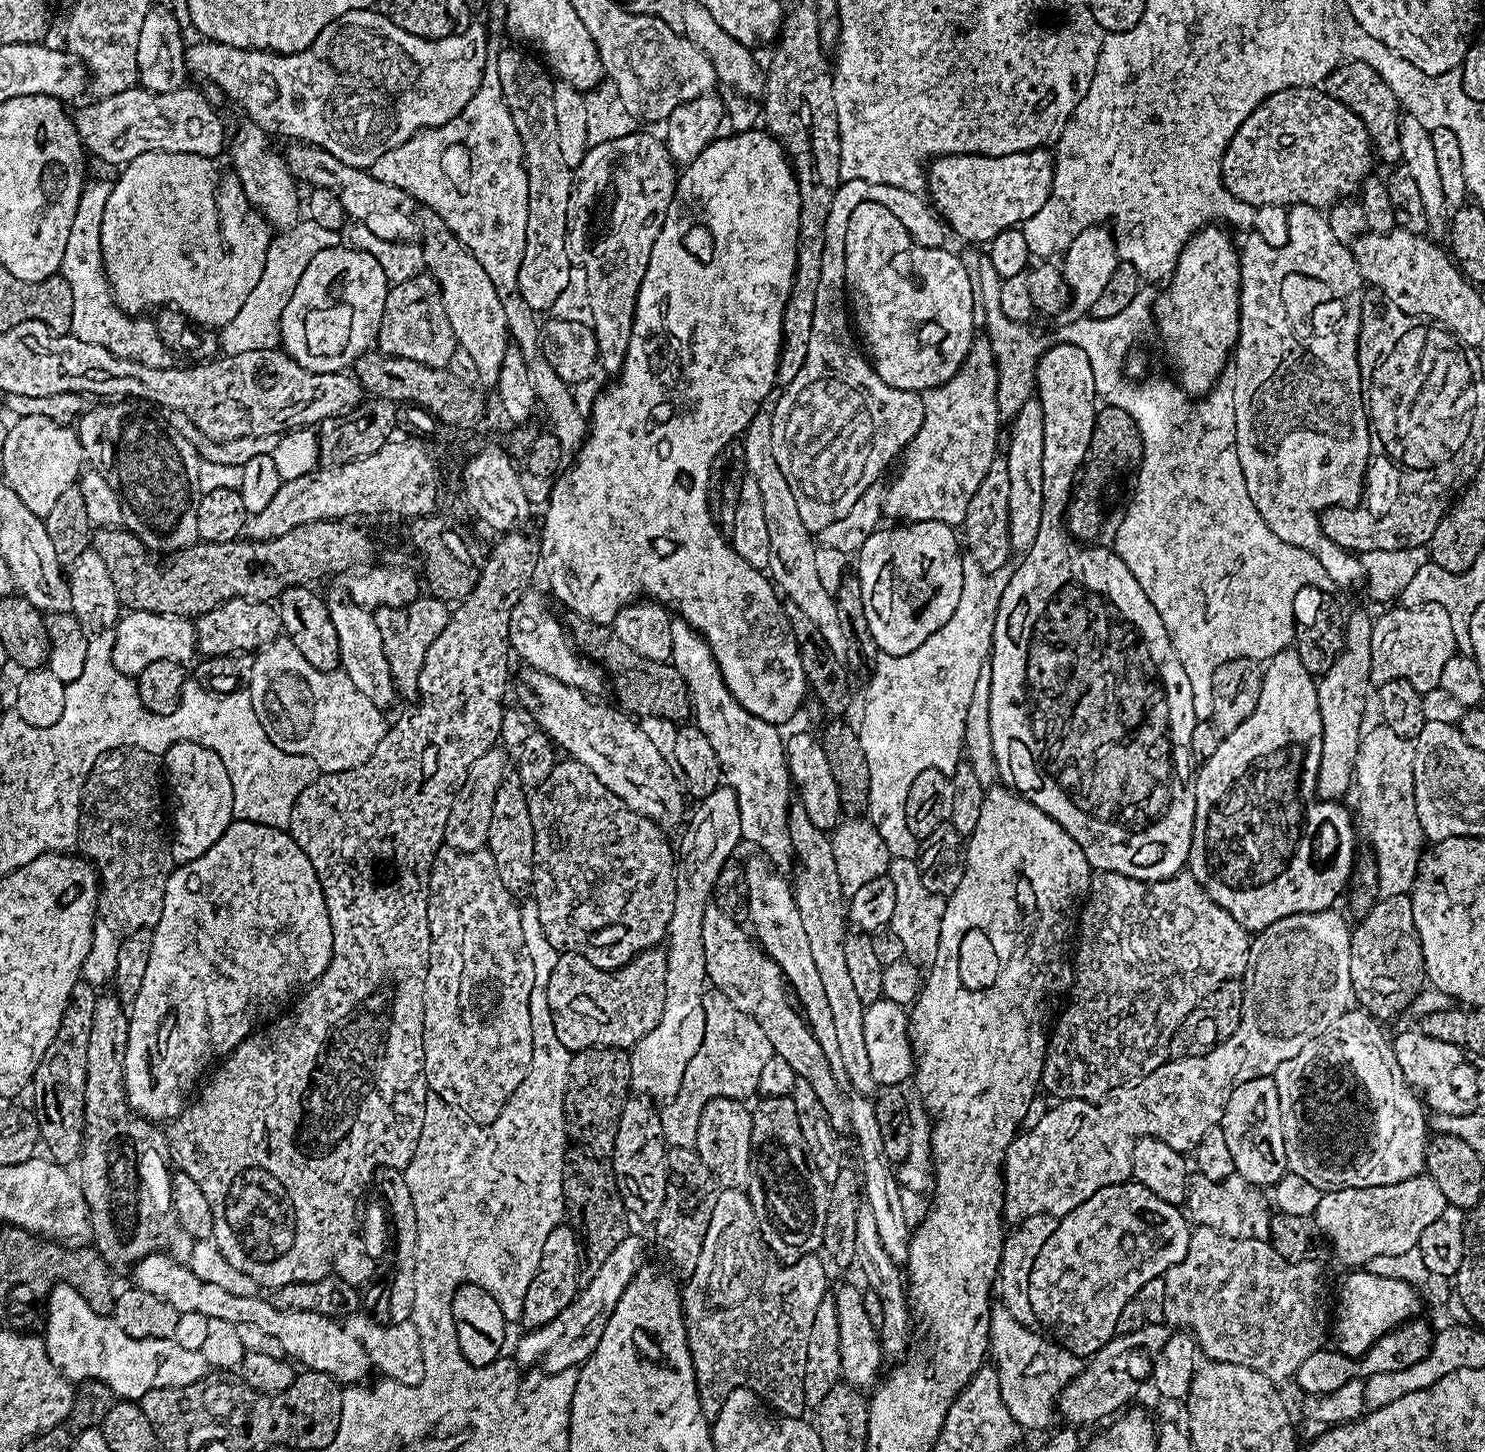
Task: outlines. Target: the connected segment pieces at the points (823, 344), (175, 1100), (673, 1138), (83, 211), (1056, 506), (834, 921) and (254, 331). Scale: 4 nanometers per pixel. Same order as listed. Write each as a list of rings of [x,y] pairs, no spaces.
[[[845,180],[833,193],[832,215],[824,227],[821,273],[806,360],[794,382],[780,392],[780,397],[775,397],[776,408],[771,409],[774,462],[870,454],[866,448],[862,448],[862,444],[876,445],[876,412],[872,412],[876,404],[888,404],[888,420],[900,420],[900,440],[904,440],[904,428],[920,428],[921,393],[898,390],[878,378],[876,369],[862,355],[850,331],[850,301],[846,295],[846,226],[850,214],[857,206],[862,206],[862,202],[878,202],[886,206],[894,218],[906,226],[914,242],[927,248],[945,247],[946,225],[943,219],[933,211],[925,197],[924,201],[908,191],[907,187]]]
[[[233,819],[222,834],[222,838],[218,838],[218,842],[214,842],[214,846],[206,850],[206,854],[173,869],[173,872],[171,869],[167,873],[162,918],[157,922],[150,936],[146,978],[142,978],[142,990],[138,990],[130,1006],[127,1039],[122,1045],[124,1094],[127,1106],[136,1116],[148,1122],[155,1122],[154,1120],[168,1122],[178,1116],[181,1108],[186,1104],[183,1092],[195,1082],[196,1076],[203,1077],[217,1061],[232,1052],[247,1036],[252,1035],[261,1022],[271,1021],[301,991],[300,983],[308,986],[317,980],[326,970],[332,953],[332,931],[316,872],[310,866],[306,856],[302,854],[300,847],[292,842],[291,835],[287,831],[271,828],[265,824],[255,824],[249,820]]]
[[[713,991],[705,995],[704,1017],[706,1026],[704,1027],[704,1037],[690,1062],[686,1066],[686,1074],[682,1086],[677,1090],[675,1096],[663,1105],[660,1112],[660,1135],[664,1138],[664,1143],[668,1148],[695,1148],[698,1138],[698,1122],[700,1115],[713,1100],[738,1100],[747,1101],[747,1096],[755,1097],[759,1086],[759,1078],[762,1073],[762,1066],[770,1061],[773,1055],[770,1042],[766,1040],[765,1034],[758,1028],[758,1023],[736,1010],[734,1006],[720,992]]]
[[[89,179],[85,183],[78,198],[78,210],[74,210],[74,223],[66,238],[66,254],[62,254],[59,275],[70,282],[70,294],[74,294],[71,335],[77,336],[82,342],[105,347],[110,354],[120,359],[133,360],[150,367],[167,368],[170,353],[162,342],[155,323],[151,319],[133,318],[117,303],[104,271],[102,218],[106,214],[106,202],[112,193],[112,186],[111,179]]]
[[[1074,402],[1074,414],[1066,414],[1064,412],[1064,422],[1062,422],[1062,428],[1056,428],[1050,430],[1047,438],[1044,439],[1044,445],[1042,446],[1042,490],[1044,491],[1044,501],[1042,502],[1042,522],[1040,523],[1040,529],[1038,530],[1038,538],[1034,542],[1034,546],[1028,549],[1026,555],[1023,557],[1024,560],[1016,568],[1016,573],[1013,576],[1007,577],[1004,593],[1000,596],[1000,605],[998,606],[998,614],[996,615],[996,621],[994,622],[994,634],[992,635],[992,650],[990,653],[990,672],[992,668],[992,681],[988,684],[988,736],[992,739],[992,756],[996,759],[996,768],[1000,771],[1000,776],[1005,785],[1011,791],[1015,792],[1017,796],[1023,796],[1024,799],[1028,800],[1034,806],[1038,806],[1038,810],[1042,810],[1046,815],[1049,816],[1054,822],[1058,822],[1058,826],[1062,826],[1066,830],[1066,834],[1070,834],[1070,838],[1074,838],[1074,842],[1080,841],[1082,834],[1086,834],[1094,822],[1096,824],[1102,824],[1106,830],[1110,830],[1110,842],[1120,842],[1120,854],[1122,850],[1126,850],[1126,846],[1130,846],[1136,838],[1142,838],[1146,840],[1146,834],[1152,832],[1152,830],[1158,830],[1158,826],[1164,826],[1164,822],[1168,822],[1168,814],[1170,810],[1174,808],[1174,802],[1176,802],[1176,796],[1174,792],[1170,790],[1170,782],[1174,782],[1178,776],[1184,776],[1182,774],[1182,768],[1186,766],[1194,766],[1192,758],[1192,748],[1190,747],[1190,740],[1178,740],[1176,736],[1191,736],[1186,734],[1182,730],[1174,730],[1174,722],[1172,722],[1172,712],[1170,710],[1170,696],[1190,696],[1190,678],[1186,678],[1186,670],[1182,666],[1182,662],[1178,658],[1178,654],[1174,650],[1174,646],[1170,642],[1168,637],[1168,631],[1166,626],[1162,622],[1162,618],[1158,614],[1158,610],[1154,610],[1154,606],[1150,602],[1150,598],[1146,598],[1146,594],[1142,590],[1142,586],[1138,582],[1138,578],[1134,578],[1134,574],[1126,566],[1126,562],[1122,562],[1120,555],[1116,553],[1111,547],[1108,548],[1083,548],[1079,539],[1073,538],[1070,535],[1069,529],[1064,528],[1060,525],[1060,519],[1063,521],[1066,516],[1066,505],[1069,503],[1070,496],[1067,496],[1067,492],[1073,491],[1072,483],[1076,480],[1076,475],[1082,472],[1085,467],[1086,461],[1090,456],[1090,449],[1093,445],[1092,435],[1094,434],[1094,426],[1096,425],[1096,414],[1098,408],[1090,408],[1088,402]]]
[[[802,810],[791,813],[788,829],[792,835],[795,859],[800,859],[801,866],[812,875],[800,876],[796,882],[794,880],[794,895],[803,929],[806,930],[807,939],[810,942],[811,955],[815,965],[818,966],[823,989],[826,990],[827,1004],[831,1007],[839,1053],[842,1054],[842,1061],[845,1063],[846,1080],[858,1091],[872,1094],[878,1085],[876,1079],[870,1074],[870,1058],[866,1055],[866,1038],[862,1034],[862,1018],[866,1006],[858,998],[846,966],[846,950],[844,949],[846,908],[843,903],[840,905],[842,887],[832,849],[833,841],[829,833],[825,829],[814,826],[814,822],[810,822],[810,818]]]
[[[311,218],[303,220],[293,227],[294,238],[290,244],[284,246],[274,244],[269,247],[262,277],[257,280],[256,286],[251,288],[246,296],[246,301],[240,304],[239,310],[233,313],[227,326],[221,329],[220,348],[225,355],[238,355],[242,352],[276,348],[279,345],[282,311],[290,302],[292,292],[301,281],[306,266],[318,252],[341,247],[340,232],[327,230]]]

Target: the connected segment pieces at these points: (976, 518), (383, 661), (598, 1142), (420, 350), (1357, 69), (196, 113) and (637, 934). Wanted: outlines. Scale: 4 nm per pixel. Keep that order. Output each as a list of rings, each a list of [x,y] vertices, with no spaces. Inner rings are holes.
[[[997,456],[992,460],[986,477],[982,480],[978,490],[967,507],[966,518],[962,525],[962,538],[969,559],[981,567],[984,573],[994,574],[1003,571],[1006,562],[1012,555],[1012,547],[1009,542],[1008,512],[1010,496],[1010,474],[1008,462],[1005,457]]]
[[[351,602],[327,605],[330,618],[334,622],[334,630],[338,634],[338,650],[340,651],[340,668],[345,676],[354,682],[370,702],[374,702],[382,710],[398,696],[397,685],[389,671],[389,657],[384,652],[385,633],[376,625],[375,615],[369,609]]]
[[[587,1048],[575,1053],[570,1062],[564,1095],[564,1131],[581,1153],[607,1161],[614,1150],[624,1101],[630,1095],[629,1053],[622,1048]]]
[[[416,274],[389,287],[375,347],[388,356],[410,358],[410,362],[422,362],[422,366],[449,367],[458,349],[458,341],[447,318],[439,282],[432,275]]]
[[[1363,58],[1345,59],[1337,64],[1336,69],[1322,81],[1323,91],[1334,97],[1342,106],[1346,106],[1357,116],[1362,118],[1366,126],[1368,136],[1372,140],[1372,146],[1377,157],[1380,156],[1388,163],[1395,165],[1401,159],[1399,146],[1399,126],[1402,117],[1402,105],[1397,100],[1394,90],[1388,84],[1387,79],[1381,76],[1372,65]]]
[[[137,86],[95,102],[74,112],[76,129],[85,149],[108,164],[123,166],[147,152],[181,152],[216,158],[224,148],[224,124],[219,114],[191,86],[166,94],[147,92]]]
[[[571,758],[556,762],[545,781],[531,789],[528,796],[530,826],[533,827],[533,858],[532,880],[530,892],[536,895],[534,907],[536,917],[542,922],[542,930],[548,939],[549,949],[561,954],[571,954],[586,958],[599,968],[620,968],[630,963],[639,952],[655,948],[668,935],[668,923],[672,920],[676,900],[676,882],[678,875],[678,860],[668,845],[665,829],[649,817],[636,813],[628,805],[615,796],[587,769],[586,766]]]

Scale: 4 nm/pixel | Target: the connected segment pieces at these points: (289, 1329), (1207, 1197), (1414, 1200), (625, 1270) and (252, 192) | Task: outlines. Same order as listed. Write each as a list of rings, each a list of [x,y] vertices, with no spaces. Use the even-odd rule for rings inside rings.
[[[155,1250],[135,1261],[131,1269],[131,1283],[135,1287],[146,1290],[150,1294],[158,1294],[170,1306],[180,1312],[193,1312],[202,1314],[208,1319],[222,1319],[232,1324],[251,1322],[253,1326],[260,1327],[265,1334],[271,1334],[282,1346],[285,1357],[293,1361],[304,1363],[305,1369],[321,1372],[339,1380],[341,1385],[356,1386],[359,1380],[364,1380],[370,1372],[370,1361],[366,1350],[355,1335],[346,1332],[333,1317],[324,1316],[321,1312],[302,1310],[301,1312],[287,1312],[278,1310],[271,1299],[262,1298],[257,1294],[247,1296],[242,1294],[229,1294],[210,1282],[202,1282],[198,1274],[194,1274],[185,1263],[175,1264],[163,1250]]]
[[[1197,1175],[1188,1185],[1186,1212],[1201,1228],[1213,1228],[1234,1238],[1268,1240],[1272,1216],[1268,1212],[1270,1200],[1263,1196],[1257,1185],[1251,1184],[1238,1175],[1229,1180],[1211,1180]]]
[[[1427,1174],[1414,1176],[1404,1182],[1391,1184],[1390,1186],[1370,1186],[1369,1188],[1339,1188],[1329,1191],[1329,1195],[1321,1195],[1318,1206],[1314,1213],[1316,1225],[1320,1227],[1323,1239],[1330,1245],[1330,1252],[1337,1256],[1344,1264],[1352,1264],[1348,1266],[1366,1266],[1374,1258],[1378,1258],[1382,1254],[1406,1254],[1406,1250],[1417,1247],[1420,1242],[1422,1230],[1426,1230],[1426,1226],[1430,1226],[1430,1222],[1434,1222],[1434,1218],[1438,1218],[1438,1214],[1442,1214],[1442,1210],[1448,1205],[1446,1198],[1442,1194],[1442,1190],[1438,1190],[1438,1182],[1434,1182],[1432,1177]]]
[[[635,1234],[625,1236],[622,1242],[618,1242],[618,1246],[614,1246],[614,1254],[606,1258],[598,1274],[594,1274],[594,1278],[581,1287],[574,1302],[570,1302],[570,1306],[566,1306],[566,1310],[562,1310],[562,1314],[558,1314],[554,1322],[523,1333],[525,1336],[516,1344],[515,1363],[536,1364],[540,1360],[539,1367],[549,1374],[567,1372],[583,1365],[598,1346],[600,1336],[604,1333],[606,1317],[616,1308],[621,1292],[631,1284],[633,1276],[640,1271],[640,1259],[643,1256],[643,1242]]]
[[[244,122],[244,125],[236,132],[236,145],[232,148],[231,167],[240,179],[240,189],[246,194],[249,204],[253,205],[257,212],[265,220],[276,224],[280,228],[295,225],[298,220],[296,211],[301,211],[302,196],[296,193],[298,181],[286,169],[283,159],[268,149],[270,136],[263,132],[258,125]]]

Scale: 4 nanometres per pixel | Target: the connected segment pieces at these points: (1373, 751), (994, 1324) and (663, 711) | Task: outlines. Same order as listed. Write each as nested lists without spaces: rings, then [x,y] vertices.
[[[1382,722],[1377,723],[1377,728],[1370,728],[1360,738],[1358,754],[1356,755],[1354,784],[1357,789],[1360,787],[1360,792],[1364,795],[1364,804],[1372,811],[1372,852],[1376,855],[1374,857],[1376,866],[1375,887],[1380,896],[1402,894],[1403,892],[1411,893],[1412,884],[1416,880],[1416,868],[1420,865],[1422,849],[1426,844],[1424,831],[1418,822],[1416,795],[1414,794],[1416,745],[1413,741],[1394,734],[1394,730],[1390,730],[1390,726],[1386,726]]]
[[[993,1305],[990,1318],[989,1355],[996,1362],[994,1371],[1003,1404],[1023,1429],[1046,1427],[1054,1418],[1058,1395],[1068,1381],[1067,1352],[1059,1343],[1042,1338],[1035,1329],[1018,1322],[1004,1305]]]
[[[568,612],[565,617],[562,623],[573,649],[585,661],[593,660],[612,679],[612,692],[617,700],[615,703],[625,713],[636,718],[657,716],[673,722],[684,722],[680,720],[692,716],[692,698],[688,694],[688,687],[673,664],[652,661],[637,651],[630,650],[609,625],[595,624],[592,620],[579,616],[577,612]]]

